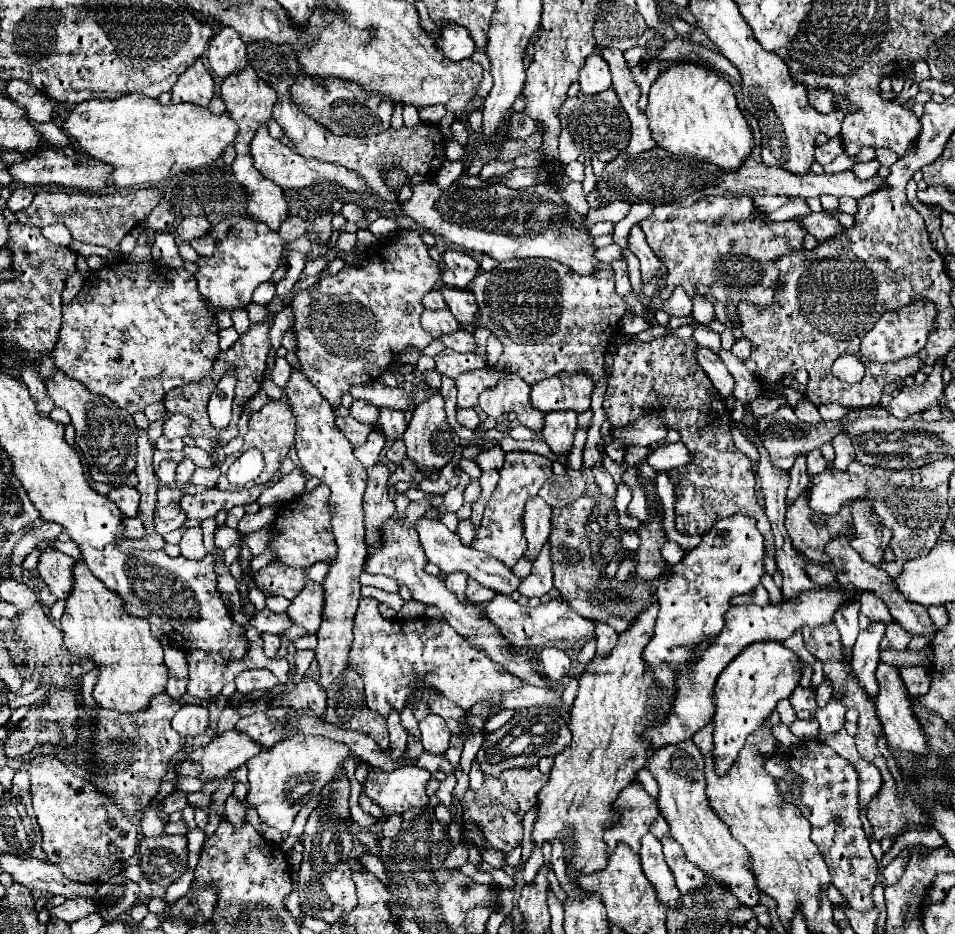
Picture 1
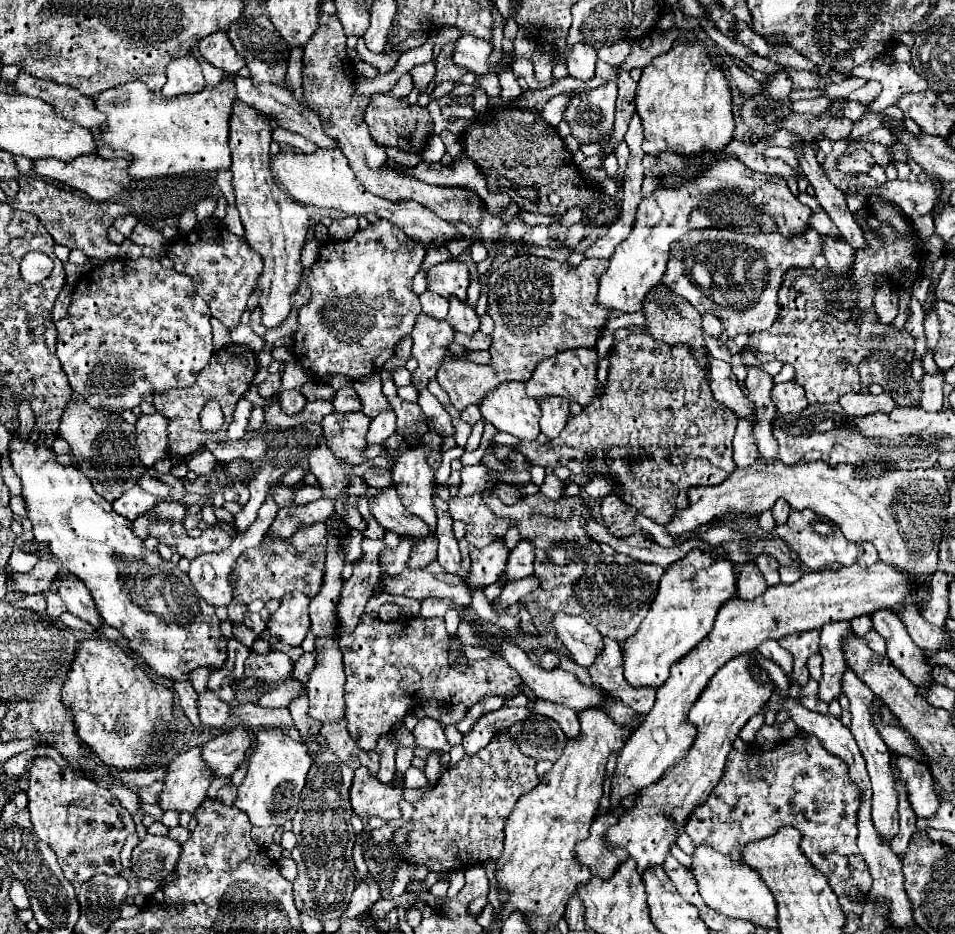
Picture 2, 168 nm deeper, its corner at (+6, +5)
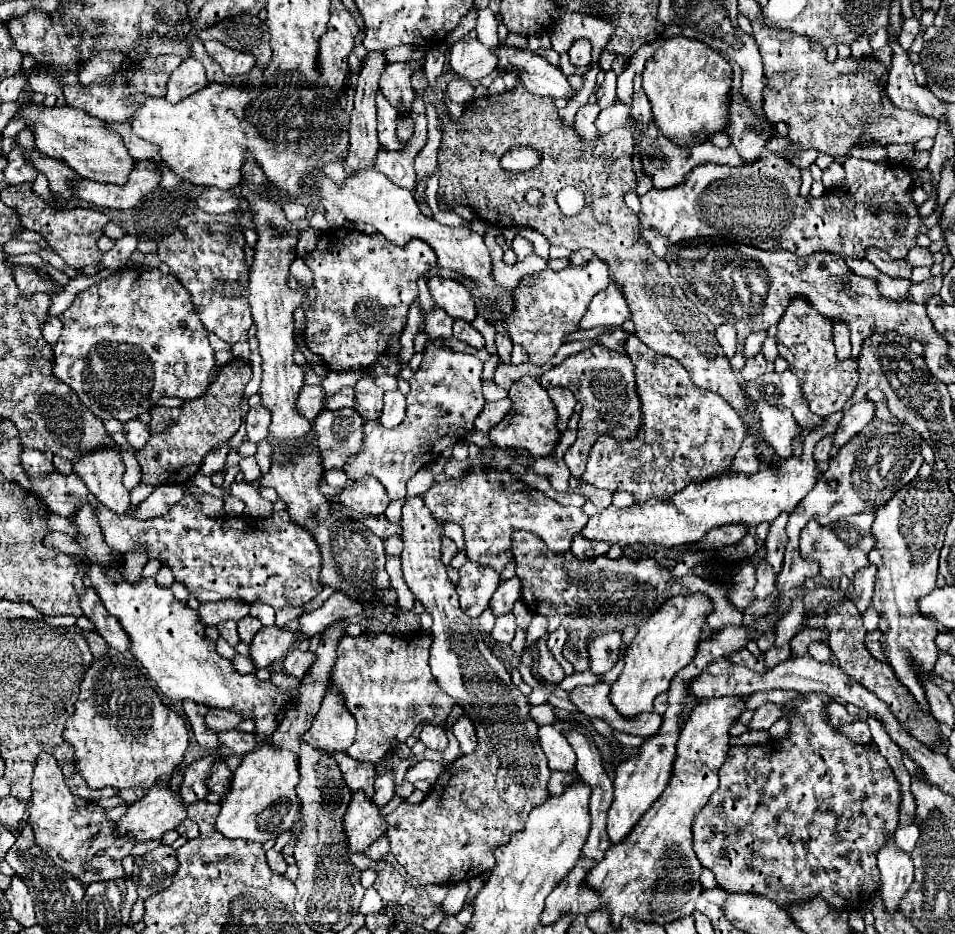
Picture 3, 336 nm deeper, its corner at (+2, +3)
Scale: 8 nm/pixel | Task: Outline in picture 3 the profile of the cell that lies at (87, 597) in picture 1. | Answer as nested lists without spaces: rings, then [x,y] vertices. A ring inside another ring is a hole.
[[[111,655],[95,659],[87,669],[79,687],[79,697],[73,705],[73,713],[67,719],[63,737],[75,747],[77,771],[85,777],[89,787],[117,787],[119,797],[131,803],[141,799],[157,779],[171,777],[175,767],[183,761],[185,749],[189,745],[189,729],[185,717],[179,715],[171,705],[165,705],[155,689],[151,689],[147,675],[137,673],[139,663],[131,655],[123,655],[117,661],[111,659]]]

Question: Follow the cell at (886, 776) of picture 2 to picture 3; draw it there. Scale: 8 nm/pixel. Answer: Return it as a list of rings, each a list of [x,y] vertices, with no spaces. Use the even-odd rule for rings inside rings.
[[[895,839],[885,841],[877,853],[877,865],[881,871],[881,895],[889,911],[897,909],[903,893],[913,881],[913,859],[909,853],[895,845]]]

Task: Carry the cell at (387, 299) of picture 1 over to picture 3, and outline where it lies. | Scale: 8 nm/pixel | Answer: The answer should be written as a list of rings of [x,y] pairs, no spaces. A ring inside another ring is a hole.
[[[327,229],[321,233],[315,251],[305,263],[313,271],[313,287],[317,289],[315,301],[305,311],[305,345],[319,355],[331,371],[349,371],[371,367],[387,353],[389,341],[399,337],[407,325],[407,311],[415,299],[417,277],[427,273],[437,261],[433,249],[419,239],[411,239],[405,247],[397,247],[391,241],[385,241],[381,233],[365,235],[353,229]]]

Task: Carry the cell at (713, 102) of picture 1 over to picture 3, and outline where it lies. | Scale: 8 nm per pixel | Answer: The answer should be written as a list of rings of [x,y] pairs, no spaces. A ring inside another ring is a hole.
[[[681,35],[667,39],[643,71],[643,91],[651,103],[657,131],[675,145],[697,145],[697,141],[707,141],[711,135],[725,131],[731,79],[731,65],[705,43]]]

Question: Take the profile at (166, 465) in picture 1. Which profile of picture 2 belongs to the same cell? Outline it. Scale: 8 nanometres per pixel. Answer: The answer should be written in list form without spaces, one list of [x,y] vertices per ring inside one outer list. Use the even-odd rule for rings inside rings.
[[[141,415],[135,423],[135,437],[141,463],[151,467],[155,461],[165,459],[165,417],[163,415]]]

